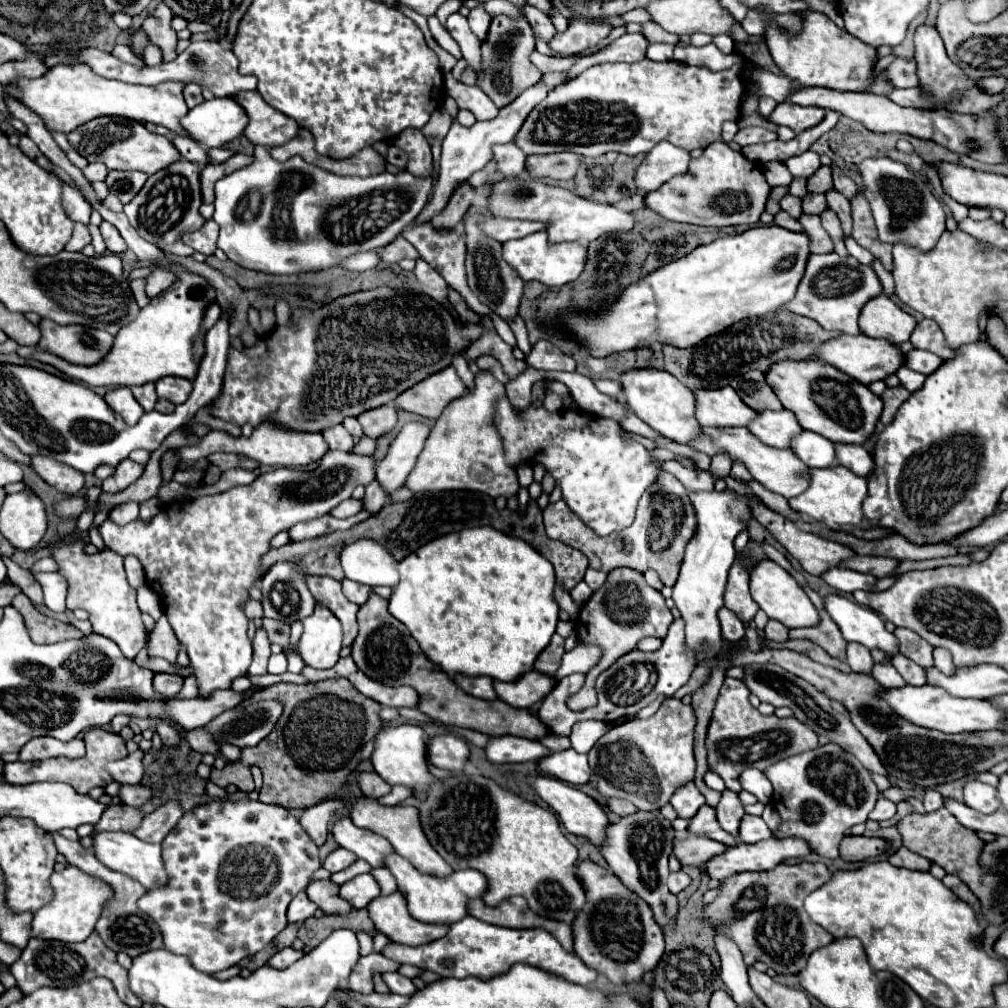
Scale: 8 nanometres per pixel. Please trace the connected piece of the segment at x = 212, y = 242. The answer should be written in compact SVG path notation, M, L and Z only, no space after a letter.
M208 219L198 231L184 233L182 239L184 239L184 243L186 243L188 247L192 247L194 251L200 251L200 253L204 253L204 255L214 255L214 251L216 251L216 239L218 239L216 221Z

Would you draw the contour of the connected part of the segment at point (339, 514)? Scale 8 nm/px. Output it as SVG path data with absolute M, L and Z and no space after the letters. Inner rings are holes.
M346 499L346 501L342 501L338 507L334 507L330 513L332 513L332 517L336 517L336 519L346 519L346 517L356 515L356 513L362 509L362 507L360 507L360 503L362 503L362 501Z

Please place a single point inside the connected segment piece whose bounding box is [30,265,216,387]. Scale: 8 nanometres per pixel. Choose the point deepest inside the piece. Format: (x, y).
(158, 342)

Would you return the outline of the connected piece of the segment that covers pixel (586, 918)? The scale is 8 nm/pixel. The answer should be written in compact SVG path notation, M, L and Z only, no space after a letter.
M582 861L576 877L582 881L586 903L572 921L574 951L588 967L604 973L614 985L642 981L642 975L652 971L656 961L664 955L664 935L654 921L652 909L636 893L628 891L618 877L608 875L604 867L598 867L592 861Z

